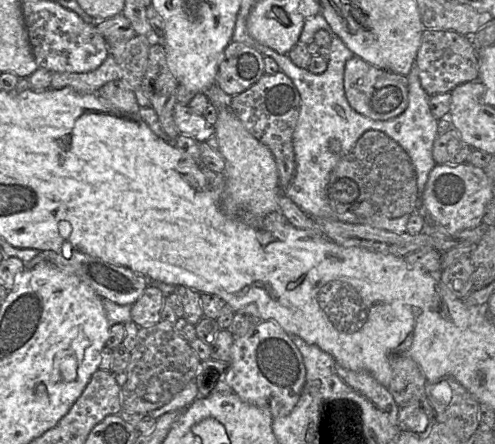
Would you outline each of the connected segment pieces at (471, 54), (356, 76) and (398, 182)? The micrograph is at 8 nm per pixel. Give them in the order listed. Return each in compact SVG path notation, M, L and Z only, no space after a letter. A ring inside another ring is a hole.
M424 29L416 65L421 86L429 96L451 92L458 85L477 80L479 77L478 53L470 36L452 30Z
M357 56L349 59L344 70L344 90L350 106L373 120L389 120L405 111L409 98L407 76L373 66Z
M366 131L353 149L332 170L325 188L325 200L337 213L352 213L358 217L383 216L390 219L412 214L418 198L417 177L413 163L403 148L381 131Z

